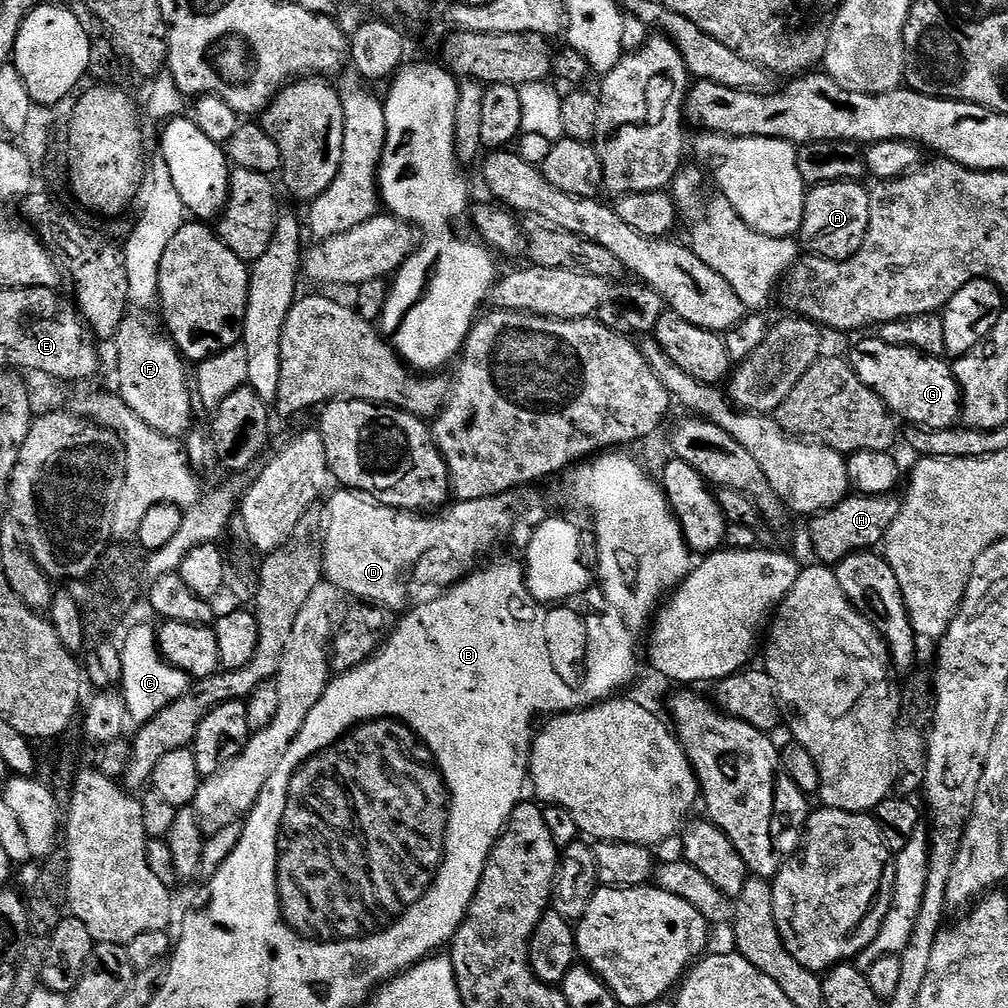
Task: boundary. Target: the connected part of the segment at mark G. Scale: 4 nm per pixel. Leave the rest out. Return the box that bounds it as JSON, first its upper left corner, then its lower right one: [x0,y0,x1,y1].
[850,338,961,430]

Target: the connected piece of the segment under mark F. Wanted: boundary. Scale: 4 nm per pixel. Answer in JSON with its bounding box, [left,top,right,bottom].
[114,310,194,438]

